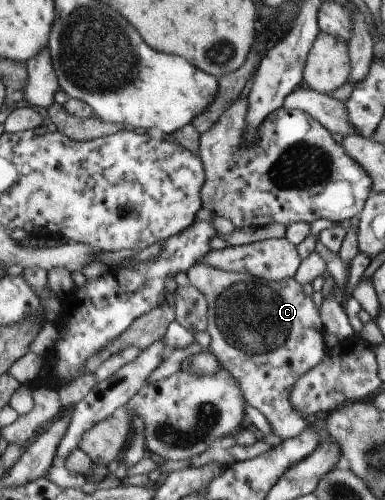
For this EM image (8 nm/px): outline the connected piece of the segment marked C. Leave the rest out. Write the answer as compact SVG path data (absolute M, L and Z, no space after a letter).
M195 264L188 270L187 276L191 284L195 285L199 290L202 290L206 296L208 302L208 315L209 326L208 332L211 336L211 342L207 349L211 349L217 358L220 358L221 364L227 369L240 383L240 387L243 390L243 395L247 402L251 403L255 408L258 408L271 423L272 430L276 436L281 437L283 440L299 437L301 433L304 433L305 429L311 425L312 429L318 434L321 441L328 441L331 435L328 434L325 425L319 424L319 422L313 422L312 419L306 418L306 416L298 408L295 408L292 397L292 389L296 385L296 382L305 376L305 372L311 370L322 358L325 356L325 344L323 344L323 328L321 328L321 322L319 322L319 314L317 309L311 302L311 297L305 294L305 288L300 282L297 282L296 277L287 279L284 281L270 282L262 278L257 278L249 273L224 271L215 267L209 267L208 265Z

